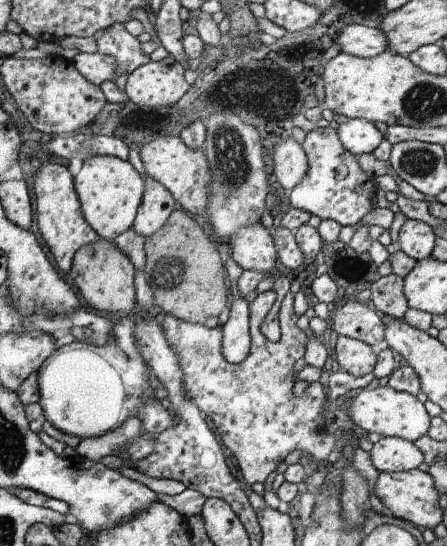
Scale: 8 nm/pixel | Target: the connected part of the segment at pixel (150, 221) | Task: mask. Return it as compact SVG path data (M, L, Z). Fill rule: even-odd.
M146 177L146 192L143 203L136 215L135 224L132 226L143 239L157 233L168 222L175 212L176 199L161 183Z

